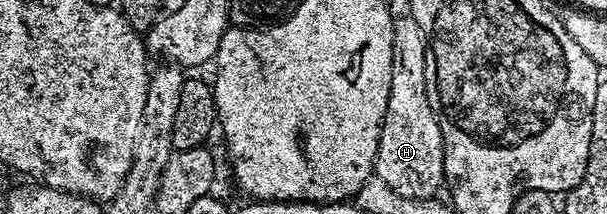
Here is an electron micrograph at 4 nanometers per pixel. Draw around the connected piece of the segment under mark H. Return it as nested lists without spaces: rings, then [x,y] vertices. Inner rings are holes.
[[[409,16],[395,17],[392,32],[392,88],[380,128],[374,174],[405,198],[433,198],[444,186],[444,140],[436,112],[428,104],[426,37]]]

